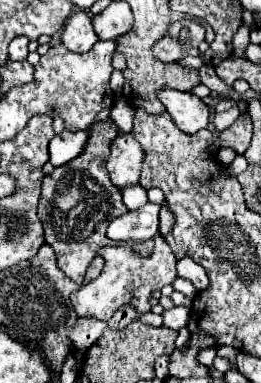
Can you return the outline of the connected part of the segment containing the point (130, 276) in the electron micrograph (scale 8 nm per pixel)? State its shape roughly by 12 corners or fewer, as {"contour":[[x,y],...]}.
{"contour":[[166,239],[138,255],[106,245],[102,273],[70,295],[76,313],[108,321],[120,307],[150,311],[152,291],[172,285]]}

